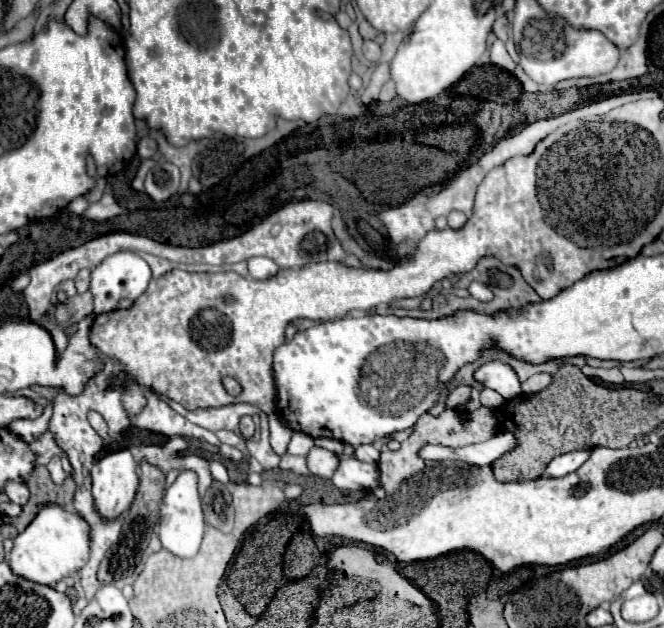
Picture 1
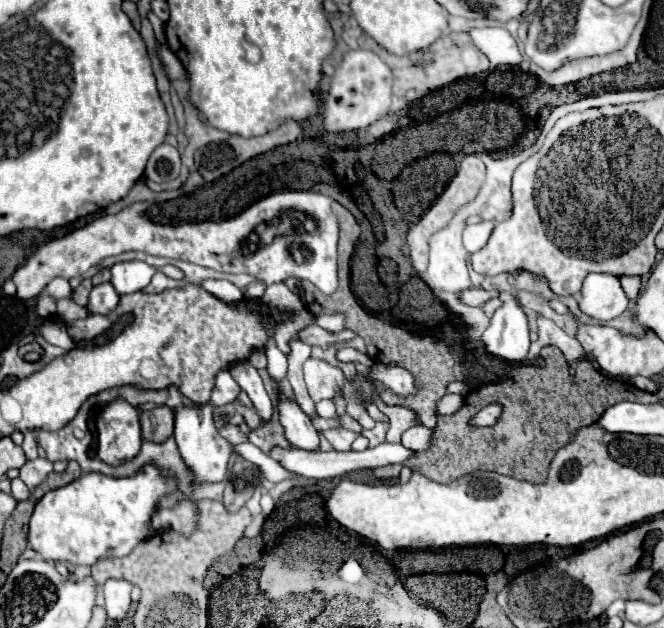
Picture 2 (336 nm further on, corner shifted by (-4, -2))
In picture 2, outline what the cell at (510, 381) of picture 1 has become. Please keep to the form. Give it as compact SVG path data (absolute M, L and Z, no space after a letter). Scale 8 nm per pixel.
M501 292L503 304L495 310L489 328L481 336L485 352L507 362L523 362L529 350L529 326L523 306L515 292Z

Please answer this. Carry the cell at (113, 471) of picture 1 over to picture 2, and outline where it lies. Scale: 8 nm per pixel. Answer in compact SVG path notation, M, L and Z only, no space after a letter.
M123 398L109 402L97 416L97 452L107 464L131 460L141 448L139 412Z

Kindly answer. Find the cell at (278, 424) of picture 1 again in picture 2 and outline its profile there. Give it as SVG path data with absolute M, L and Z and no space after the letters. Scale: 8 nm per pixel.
M237 360L231 368L229 368L233 380L241 386L241 390L245 390L253 402L253 406L257 408L259 416L263 420L271 420L273 416L273 404L271 404L271 398L269 394L265 392L263 388L263 382L261 382L261 376L257 372L255 366L249 364L249 360Z

